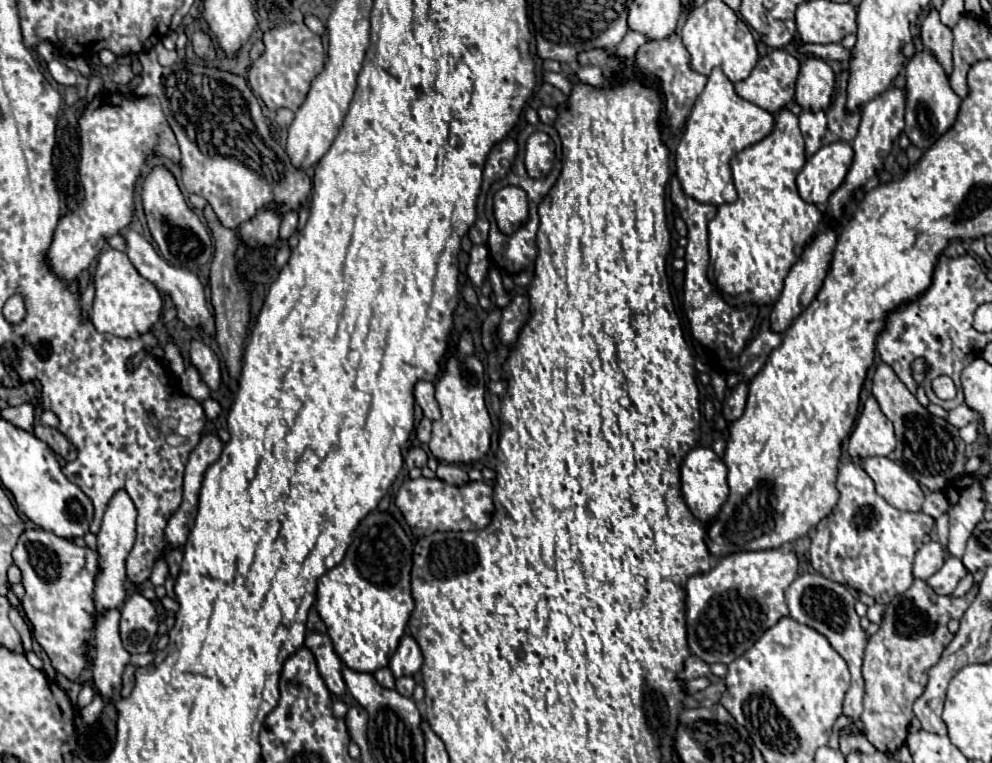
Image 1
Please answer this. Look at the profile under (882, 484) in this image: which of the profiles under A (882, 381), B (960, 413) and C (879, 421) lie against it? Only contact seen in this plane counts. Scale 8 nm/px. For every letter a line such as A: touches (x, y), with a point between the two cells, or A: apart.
A: touches (908, 473)
B: apart
C: touches (875, 456)

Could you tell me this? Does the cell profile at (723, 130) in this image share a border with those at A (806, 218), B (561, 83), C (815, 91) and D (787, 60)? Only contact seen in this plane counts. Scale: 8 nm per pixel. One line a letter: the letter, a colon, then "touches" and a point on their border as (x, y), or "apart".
A: touches (737, 153)
B: apart
C: apart
D: touches (751, 101)

